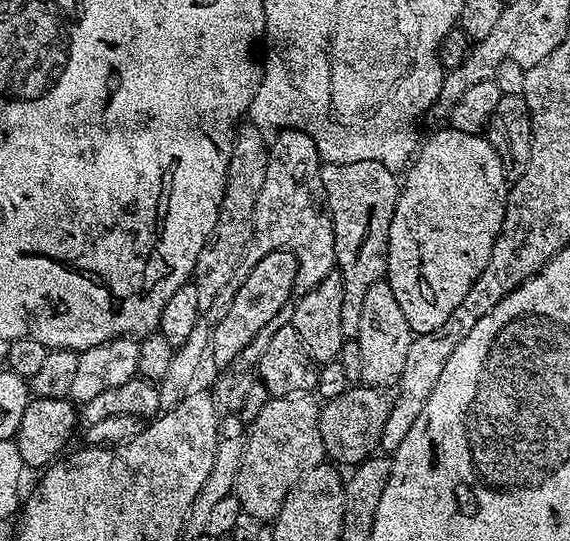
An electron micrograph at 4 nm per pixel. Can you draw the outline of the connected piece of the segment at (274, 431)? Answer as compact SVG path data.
M313 393L274 395L248 424L249 435L247 434L243 461L239 465L239 477L233 486L242 512L248 518L250 515L253 519L266 519L266 521L276 519L279 509L283 509L283 501L287 501L287 493L291 493L299 477L303 477L307 469L315 469L315 465L326 462L323 433L319 429L321 409L322 404L318 396Z

